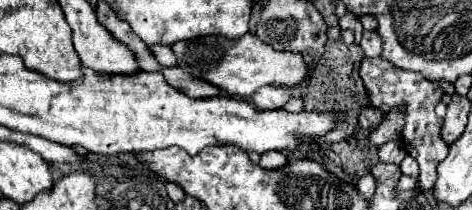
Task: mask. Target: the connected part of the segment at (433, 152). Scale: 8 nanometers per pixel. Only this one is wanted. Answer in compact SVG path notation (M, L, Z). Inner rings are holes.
M363 58L361 62L361 78L365 82L365 88L369 90L369 104L389 112L393 106L407 106L407 118L405 118L405 128L403 128L403 144L405 150L417 160L419 164L419 186L421 190L429 192L433 188L433 182L437 178L435 166L447 156L449 144L439 136L443 120L439 120L433 114L435 104L441 100L441 88L435 82L425 80L419 72L405 72L403 68L393 68L389 60L385 58Z

